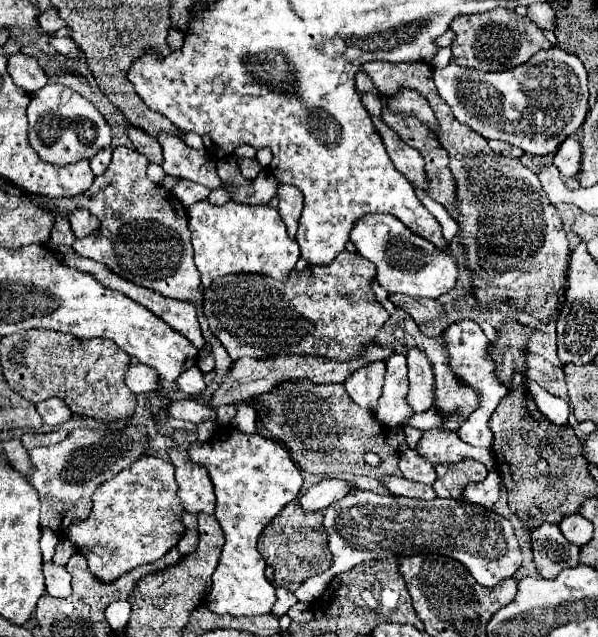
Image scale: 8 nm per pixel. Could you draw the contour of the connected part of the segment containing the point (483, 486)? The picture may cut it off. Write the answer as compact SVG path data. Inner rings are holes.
M493 470L493 472L489 472L489 476L487 476L481 484L471 484L471 486L467 486L463 500L471 502L471 504L487 506L487 508L493 510L493 504L497 502L499 494L501 494L501 490L499 490L499 482L501 482L499 472Z

